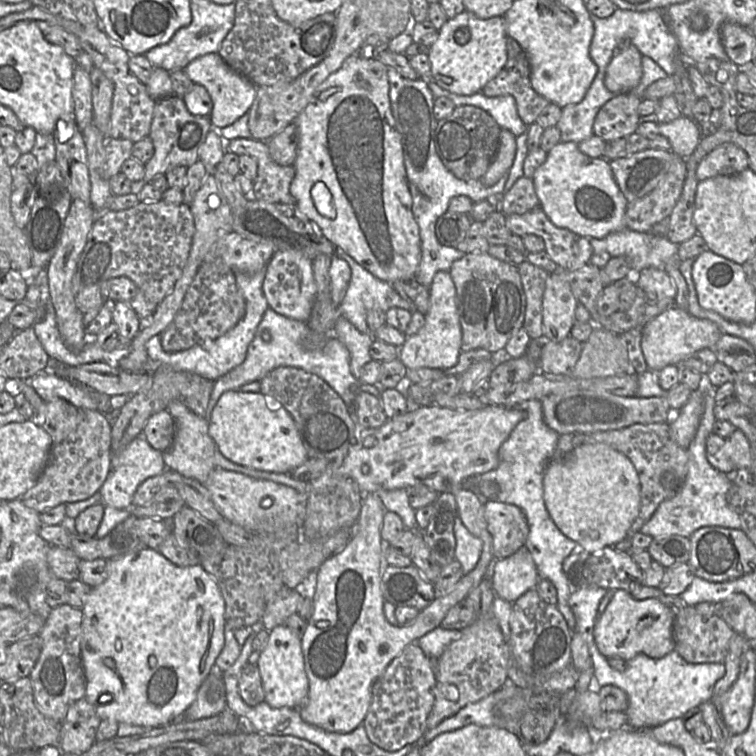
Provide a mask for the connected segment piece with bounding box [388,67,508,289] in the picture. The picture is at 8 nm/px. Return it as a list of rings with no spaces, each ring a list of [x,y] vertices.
[[[388,67],[388,81],[392,115],[397,131],[401,135],[404,165],[412,196],[412,212],[420,232],[422,257],[415,279],[430,289],[437,272],[449,272],[453,262],[466,255],[457,248],[447,247],[438,242],[435,234],[438,218],[448,211],[451,199],[456,196],[467,196],[475,203],[485,200],[490,195],[496,195],[501,204],[508,174],[503,175],[496,184],[490,187],[485,186],[479,179],[471,181],[458,179],[447,170],[436,153],[434,133],[438,121],[433,112],[435,98],[427,82],[420,78],[417,80],[404,78],[394,68],[390,67]]]

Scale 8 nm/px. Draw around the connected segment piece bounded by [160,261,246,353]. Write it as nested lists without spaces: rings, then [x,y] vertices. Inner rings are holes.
[[[204,261],[187,290],[173,322],[163,331],[161,344],[165,352],[187,350],[194,345],[224,335],[245,315],[246,303],[237,286],[234,272],[222,261]]]

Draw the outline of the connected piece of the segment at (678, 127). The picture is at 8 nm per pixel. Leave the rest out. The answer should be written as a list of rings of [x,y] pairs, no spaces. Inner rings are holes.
[[[684,116],[669,123],[658,123],[658,129],[669,140],[671,151],[683,159],[694,152],[702,137],[699,123]]]

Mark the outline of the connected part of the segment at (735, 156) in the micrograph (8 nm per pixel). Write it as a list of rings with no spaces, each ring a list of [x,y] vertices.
[[[726,142],[708,153],[698,164],[696,177],[698,181],[718,175],[734,175],[749,166],[746,152],[739,146]]]

